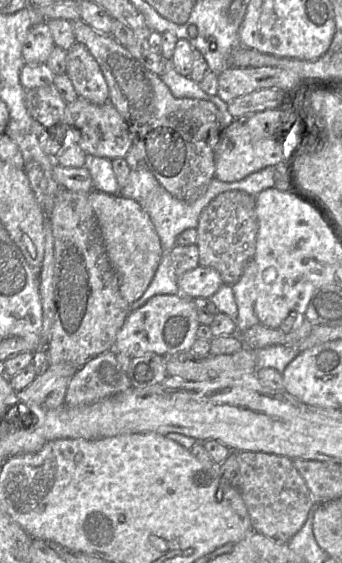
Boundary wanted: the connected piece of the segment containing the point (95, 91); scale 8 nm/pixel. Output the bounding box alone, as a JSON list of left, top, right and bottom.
[66,41,109,105]

